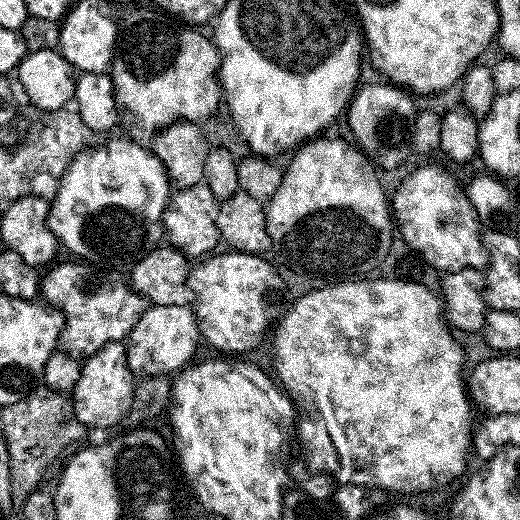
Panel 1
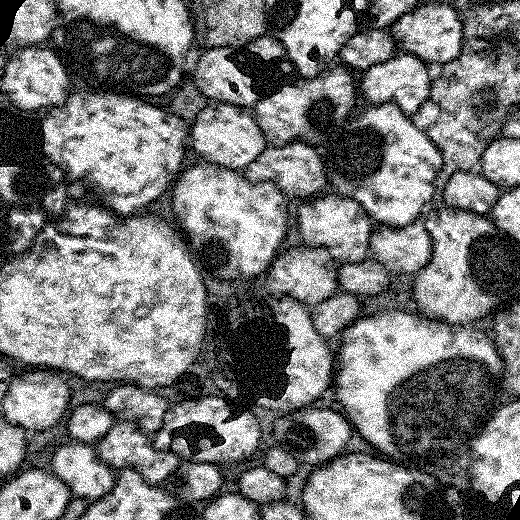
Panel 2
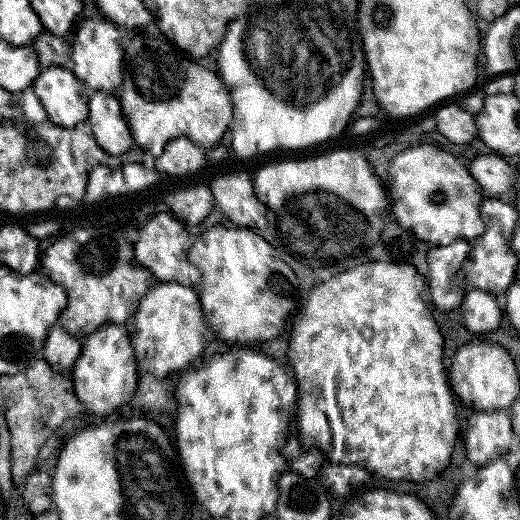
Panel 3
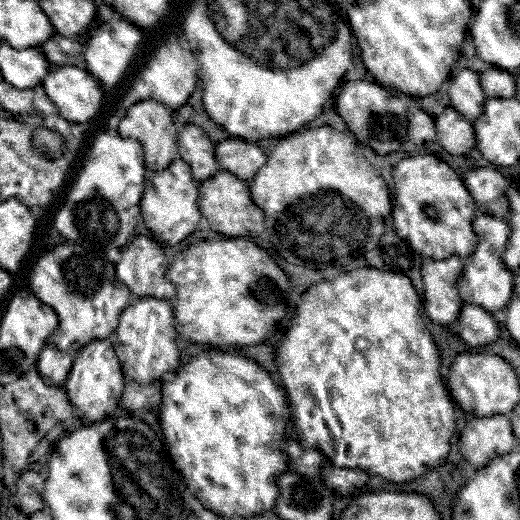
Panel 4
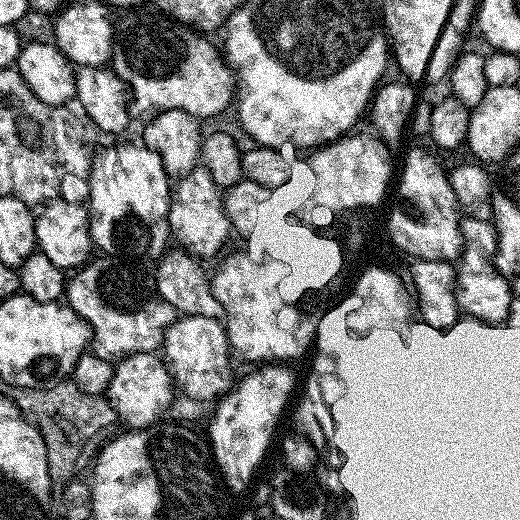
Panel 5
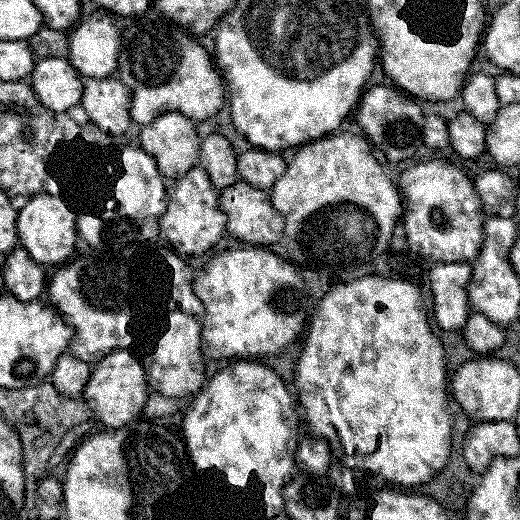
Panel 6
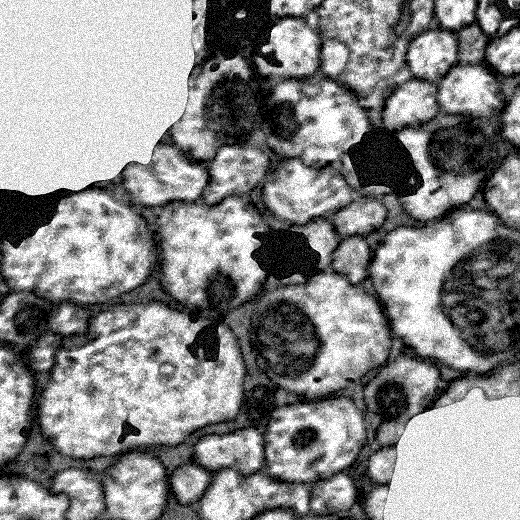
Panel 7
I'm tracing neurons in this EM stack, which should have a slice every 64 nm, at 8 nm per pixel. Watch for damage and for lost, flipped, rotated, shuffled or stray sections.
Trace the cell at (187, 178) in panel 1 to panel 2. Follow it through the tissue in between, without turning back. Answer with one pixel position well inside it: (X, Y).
(407, 250)

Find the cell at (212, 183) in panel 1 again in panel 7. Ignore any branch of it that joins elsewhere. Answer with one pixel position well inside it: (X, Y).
(360, 218)

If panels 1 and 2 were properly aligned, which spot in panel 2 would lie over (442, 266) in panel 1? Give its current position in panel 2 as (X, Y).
(175, 408)

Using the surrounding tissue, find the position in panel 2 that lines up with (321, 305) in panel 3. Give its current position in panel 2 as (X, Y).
(184, 283)

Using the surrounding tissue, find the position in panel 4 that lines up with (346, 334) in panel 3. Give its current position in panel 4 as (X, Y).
(336, 344)

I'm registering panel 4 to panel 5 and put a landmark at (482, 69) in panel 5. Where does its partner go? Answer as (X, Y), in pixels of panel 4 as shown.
(479, 83)

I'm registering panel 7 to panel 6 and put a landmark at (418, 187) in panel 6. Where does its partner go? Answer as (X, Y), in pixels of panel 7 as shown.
(337, 416)

